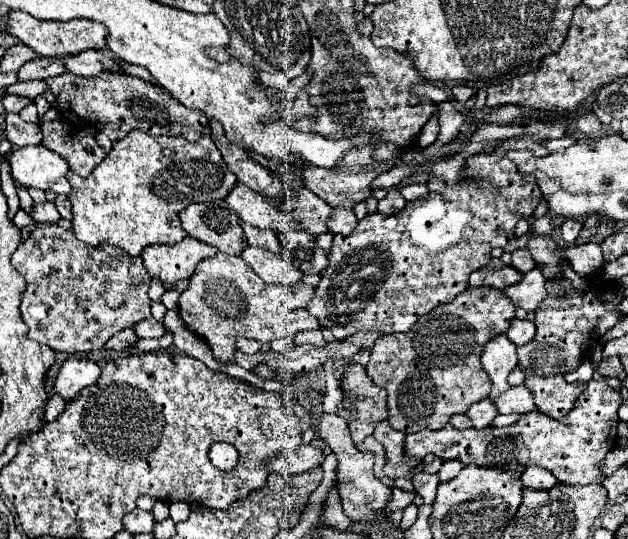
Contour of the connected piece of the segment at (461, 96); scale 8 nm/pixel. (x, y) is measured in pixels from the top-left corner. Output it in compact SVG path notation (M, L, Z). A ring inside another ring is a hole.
M456 85L456 87L452 87L452 99L454 99L456 103L466 103L472 95L474 95L474 89L472 89L472 87L466 87L466 85Z

